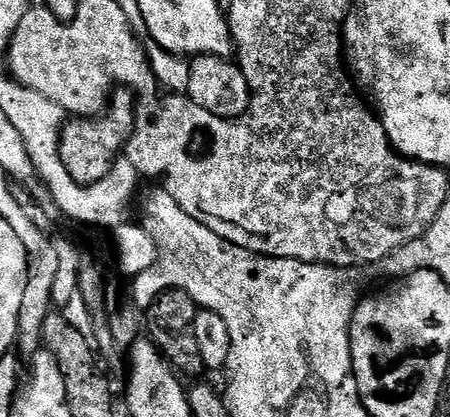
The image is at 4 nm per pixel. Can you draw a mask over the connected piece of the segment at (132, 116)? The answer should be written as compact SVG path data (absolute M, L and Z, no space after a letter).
M119 89L105 111L88 118L75 117L67 121L62 128L60 154L64 168L76 180L79 186L90 186L93 182L104 180L114 166L114 161L126 149L126 141L134 130L136 121L136 95L133 90Z

